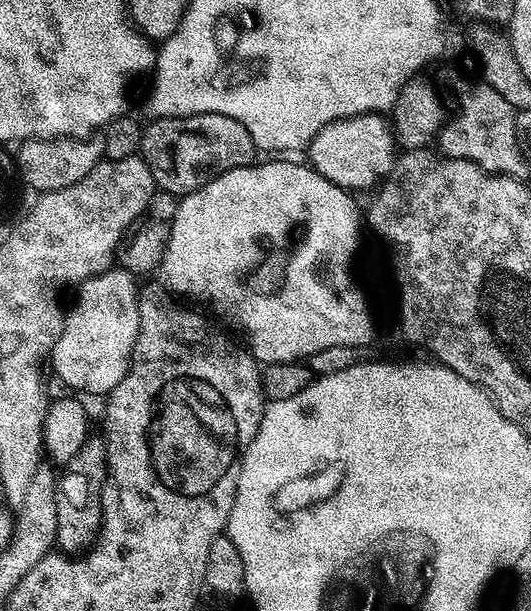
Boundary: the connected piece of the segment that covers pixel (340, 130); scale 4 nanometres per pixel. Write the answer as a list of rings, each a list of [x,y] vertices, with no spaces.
[[[371,113],[329,123],[310,142],[309,164],[325,179],[351,193],[359,193],[365,187],[373,188],[390,174],[396,158],[396,140],[391,124],[382,119],[385,118],[381,114]]]

